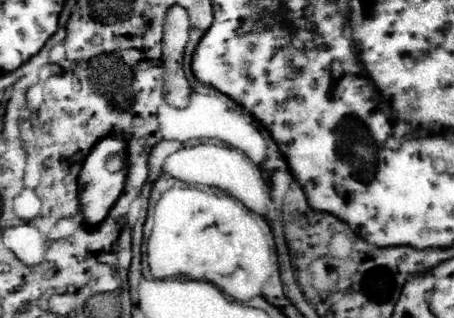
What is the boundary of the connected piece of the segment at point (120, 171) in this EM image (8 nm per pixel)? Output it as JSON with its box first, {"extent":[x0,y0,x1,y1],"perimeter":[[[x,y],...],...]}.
{"extent":[78,137,126,227],"perimeter":[[[104,137],[94,145],[78,175],[80,185],[78,201],[86,227],[96,227],[108,217],[110,209],[114,207],[116,199],[124,189],[124,179],[126,179],[126,141],[122,137]]]}

